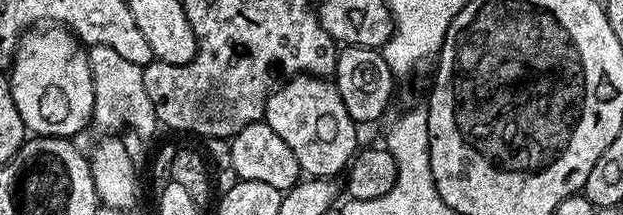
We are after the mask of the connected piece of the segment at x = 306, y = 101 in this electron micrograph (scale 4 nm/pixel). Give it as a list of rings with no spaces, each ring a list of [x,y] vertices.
[[[304,74],[284,80],[265,102],[264,122],[287,141],[287,149],[295,153],[295,161],[309,177],[340,176],[359,147],[358,124],[347,113],[336,86],[325,77]]]

